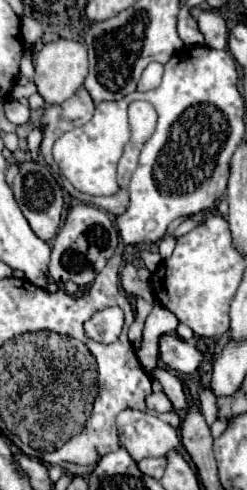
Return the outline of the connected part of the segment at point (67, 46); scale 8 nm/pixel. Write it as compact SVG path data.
M59 39L43 45L43 49L35 55L33 67L35 67L35 83L39 95L49 105L61 105L63 101L71 99L73 93L83 85L83 79L87 75L87 49L79 41Z

